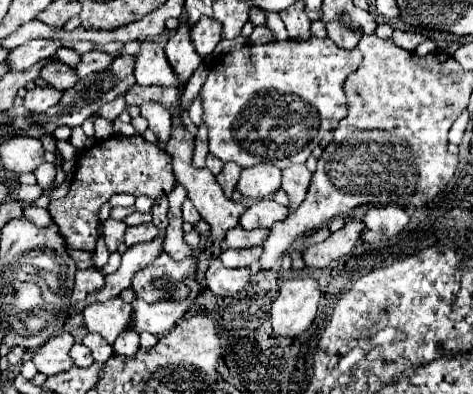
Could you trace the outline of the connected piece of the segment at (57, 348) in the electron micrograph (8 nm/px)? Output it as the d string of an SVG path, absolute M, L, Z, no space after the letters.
M60 333L48 339L32 357L36 369L46 375L56 375L68 371L74 363L70 359L70 349L74 345L74 337L70 333Z

